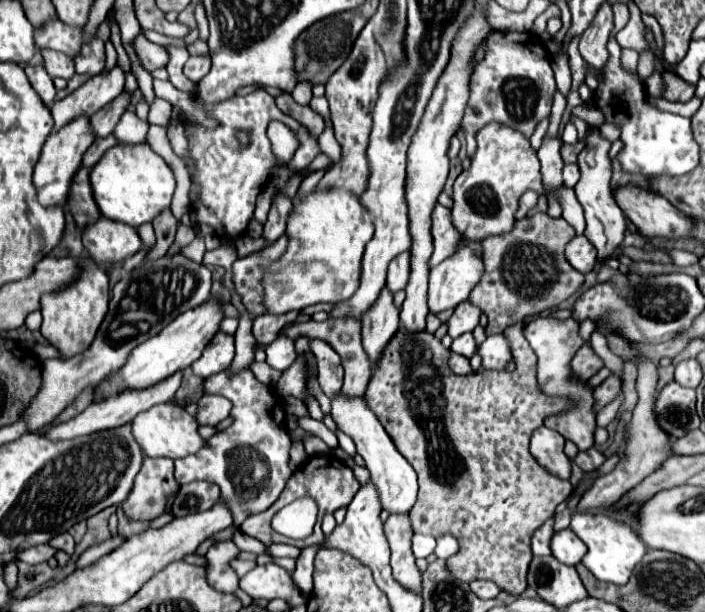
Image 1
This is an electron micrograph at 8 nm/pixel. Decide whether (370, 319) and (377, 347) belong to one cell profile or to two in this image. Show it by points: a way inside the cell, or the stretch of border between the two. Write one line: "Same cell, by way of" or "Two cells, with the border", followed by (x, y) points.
Same cell, by way of (367, 334)

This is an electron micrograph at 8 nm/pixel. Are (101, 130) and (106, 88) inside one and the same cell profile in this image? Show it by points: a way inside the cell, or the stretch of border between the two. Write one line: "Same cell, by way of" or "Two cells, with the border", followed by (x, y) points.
Two cells, with the border (89, 116), (92, 116), (96, 111), (100, 111), (104, 105), (116, 99), (124, 91)

